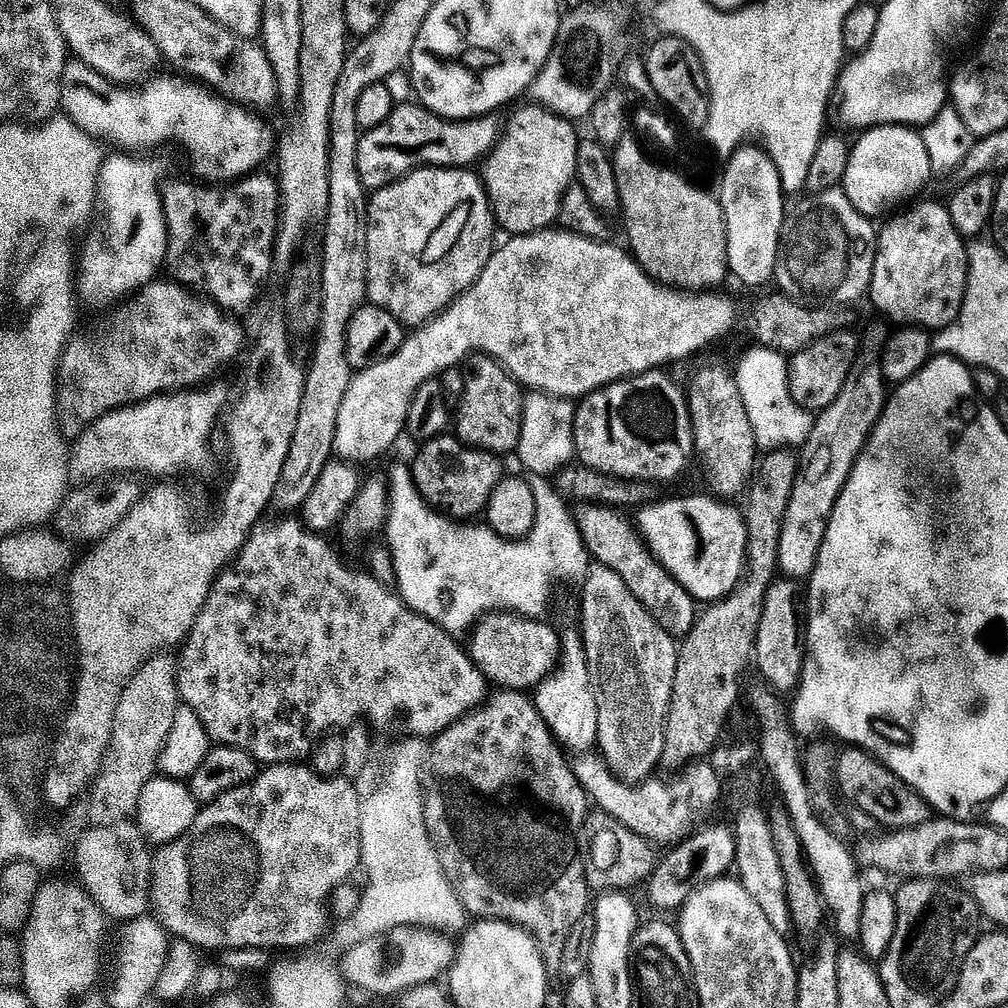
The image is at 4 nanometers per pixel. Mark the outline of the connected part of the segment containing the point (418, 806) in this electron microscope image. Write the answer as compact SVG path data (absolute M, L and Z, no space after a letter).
M404 738L392 742L385 752L377 751L374 758L369 760L366 770L362 770L362 774L358 774L354 781L360 803L360 863L363 871L368 871L368 885L363 885L357 912L339 921L331 929L330 935L320 946L324 948L315 949L314 958L322 966L335 965L344 952L350 950L350 946L358 946L358 942L366 942L366 938L378 938L390 930L424 928L440 934L460 934L469 923L470 917L464 911L458 894L454 894L446 874L440 870L438 854L426 830L422 787L425 759L425 741L420 738Z

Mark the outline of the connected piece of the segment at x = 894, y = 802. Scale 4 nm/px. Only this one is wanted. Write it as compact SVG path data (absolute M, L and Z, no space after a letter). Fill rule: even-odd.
M848 746L836 757L836 788L851 807L864 811L877 825L885 824L885 829L899 830L922 826L930 819L930 809L926 801L912 788L908 788L888 768L879 764L873 756L861 748Z

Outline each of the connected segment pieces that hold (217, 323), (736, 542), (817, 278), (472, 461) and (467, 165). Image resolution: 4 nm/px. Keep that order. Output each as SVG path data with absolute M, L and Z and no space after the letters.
M168 278L160 279L145 284L135 295L125 299L120 304L125 303L121 308L113 307L113 312L106 313L85 332L77 331L69 339L56 377L56 411L65 441L75 441L88 425L101 420L116 408L126 408L152 396L195 389L211 381L215 377L212 375L222 371L227 364L241 359L245 351L244 328L235 320L235 315L224 311L214 299L195 296L195 291L180 283Z
M708 494L684 496L681 500L662 500L643 505L634 516L635 527L643 536L649 552L690 593L693 600L715 602L724 599L735 590L737 582L740 581L740 575L744 573L746 526L741 509L731 508L728 505L731 503L723 502Z
M843 187L831 188L825 192L814 192L803 197L805 199L801 204L796 204L788 213L783 213L782 223L778 228L778 251L776 254L776 274L775 283L780 283L779 291L783 295L789 296L791 300L796 300L800 304L809 306L852 306L855 300L860 300L869 295L872 286L872 271L874 270L874 262L876 261L876 237L878 228L869 217L862 215L858 210L854 210L854 206L850 206L850 198L846 198Z
M445 434L436 436L432 440L425 440L419 445L420 453L416 461L411 461L412 481L416 483L416 489L424 500L431 504L433 509L439 510L443 515L456 522L468 522L476 515L483 513L490 502L490 494L494 494L494 486L502 479L500 472L501 457L494 452L482 452L479 448L469 448L460 443L455 435Z
M397 103L386 122L361 135L357 144L357 173L365 189L384 189L425 166L471 169L487 157L502 131L501 117L496 114L475 120L445 120L423 104L411 103Z

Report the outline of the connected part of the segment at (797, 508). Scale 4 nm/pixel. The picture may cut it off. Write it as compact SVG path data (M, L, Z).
M877 320L862 336L856 361L834 402L815 417L812 433L799 453L800 469L790 494L790 504L780 522L778 568L793 582L807 581L818 562L822 542L826 538L828 519L852 473L860 452L872 437L872 431L886 403L886 381L880 357L888 342L890 328Z

